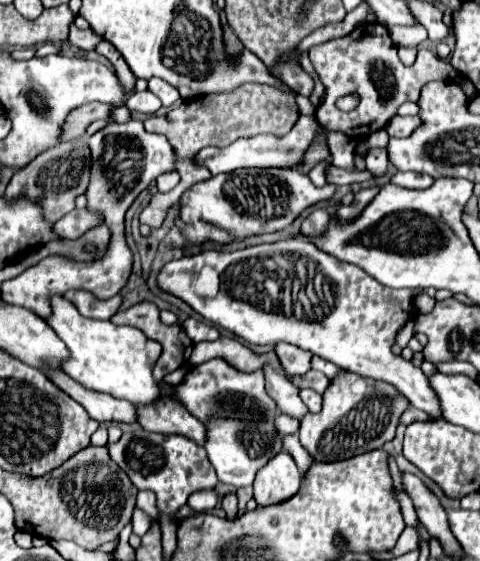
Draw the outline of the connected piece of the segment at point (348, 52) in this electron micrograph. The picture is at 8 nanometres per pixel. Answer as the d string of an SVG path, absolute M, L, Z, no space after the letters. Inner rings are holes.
M358 25L350 35L332 39L322 45L314 45L310 49L310 61L314 69L318 71L324 87L326 87L326 101L322 107L316 109L316 119L322 125L328 125L328 129L336 129L342 133L348 133L352 139L360 139L364 135L370 135L378 129L382 129L394 115L396 109L406 101L418 101L420 89L434 79L462 79L460 73L446 61L440 59L430 49L420 49L418 59L412 67L406 67L398 55L396 45L390 39L390 33L382 25ZM356 93L360 103L344 113L334 103L340 97Z

